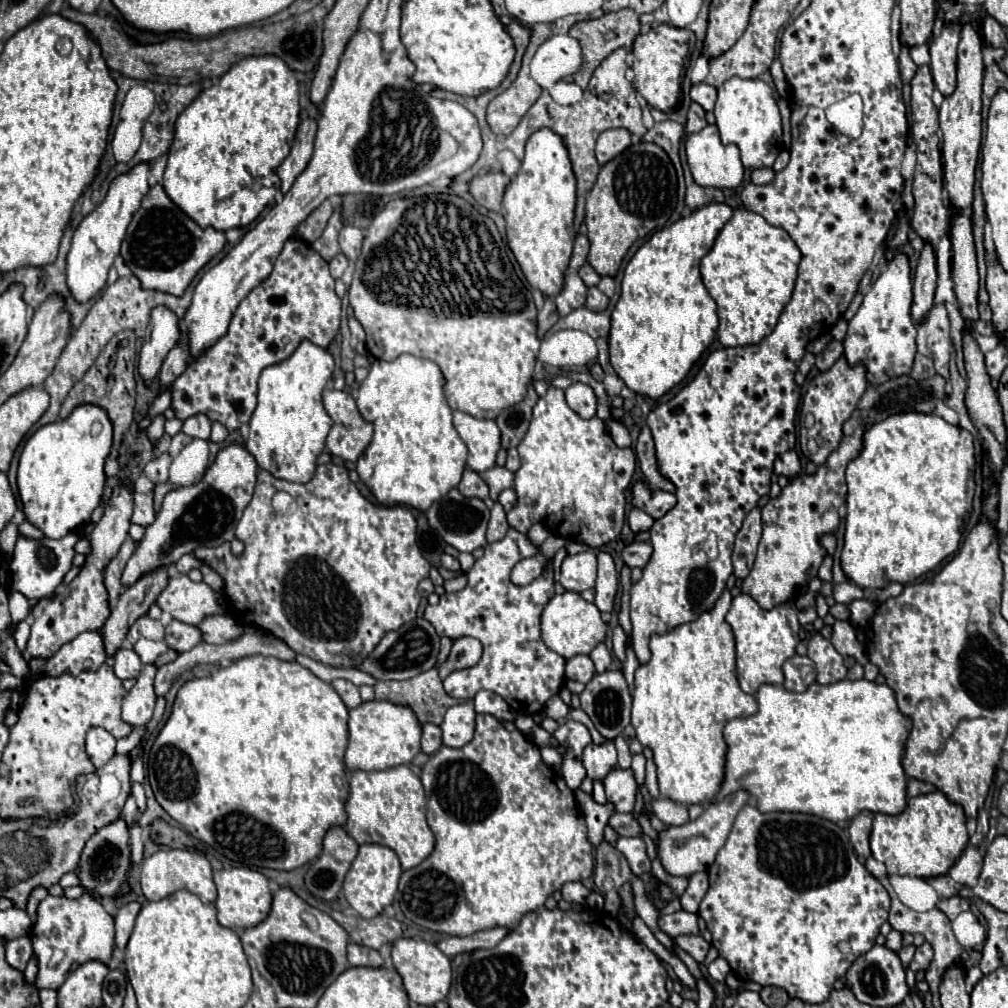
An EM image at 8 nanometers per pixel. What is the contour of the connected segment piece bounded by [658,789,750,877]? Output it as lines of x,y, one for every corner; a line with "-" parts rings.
744,789
736,791
732,795
726,795
718,803
710,803
696,821
688,821
686,825
680,825
680,827
670,827
664,833
660,833
658,855
660,855
664,869
676,877
690,877
698,871
706,871
710,867
710,863
714,863
716,853
722,847
722,843
726,843
732,823
734,823
738,811
746,805
748,797
750,797
748,791
744,791

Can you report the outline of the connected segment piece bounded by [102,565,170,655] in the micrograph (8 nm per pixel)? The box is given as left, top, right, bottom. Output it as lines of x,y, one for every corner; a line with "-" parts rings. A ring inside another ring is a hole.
166,565
158,567
156,571
138,579
120,595
118,603
112,607
112,613
102,627
108,655
114,655
120,649
122,641
126,639
126,631
130,629
130,623
134,623
138,617
148,613
150,605
164,591
170,577
168,569
170,567

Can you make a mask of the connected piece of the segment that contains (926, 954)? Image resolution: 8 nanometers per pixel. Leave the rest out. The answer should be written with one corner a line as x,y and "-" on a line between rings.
924,943
924,945
920,945
920,947
916,949
916,955
914,955
912,963
910,963
910,969
912,969
914,973
916,973
916,971
926,971
928,965
930,965
930,961
932,961
932,947
930,947
928,943

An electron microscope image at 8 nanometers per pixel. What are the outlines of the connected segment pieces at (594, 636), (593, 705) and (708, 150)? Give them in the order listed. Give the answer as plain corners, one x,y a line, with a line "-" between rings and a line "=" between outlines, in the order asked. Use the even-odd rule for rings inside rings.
568,591
564,595
554,595
542,613
542,641
564,659
574,655
590,655
590,651
604,641
604,635
606,623
600,619
600,611
594,603
584,601
578,593
=
608,669
596,673
580,693
580,707
606,739
620,735
630,725
632,707
632,697
622,671
=
708,125
698,133
688,135
686,141
686,157
688,157
688,165
690,171
694,175
694,181
702,187
738,187
744,179
744,165
740,161
740,151
734,143
724,145
720,141
720,133
716,125

